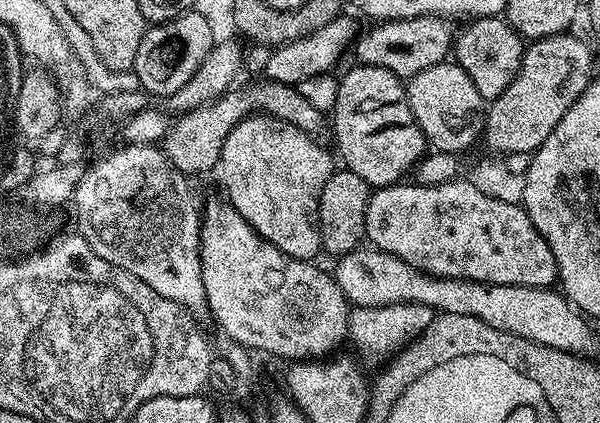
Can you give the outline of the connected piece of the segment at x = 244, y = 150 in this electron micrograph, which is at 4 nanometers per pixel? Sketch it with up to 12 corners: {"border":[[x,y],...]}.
{"border":[[258,114],[233,126],[217,173],[265,242],[321,252],[320,141]]}

